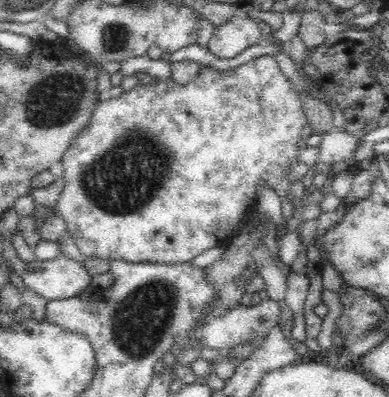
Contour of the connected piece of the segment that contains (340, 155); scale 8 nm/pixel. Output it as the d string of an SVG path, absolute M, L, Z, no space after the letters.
M332 129L323 134L322 141L319 144L318 154L319 168L328 163L344 163L345 160L352 157L356 152L358 138L348 134L344 129Z

